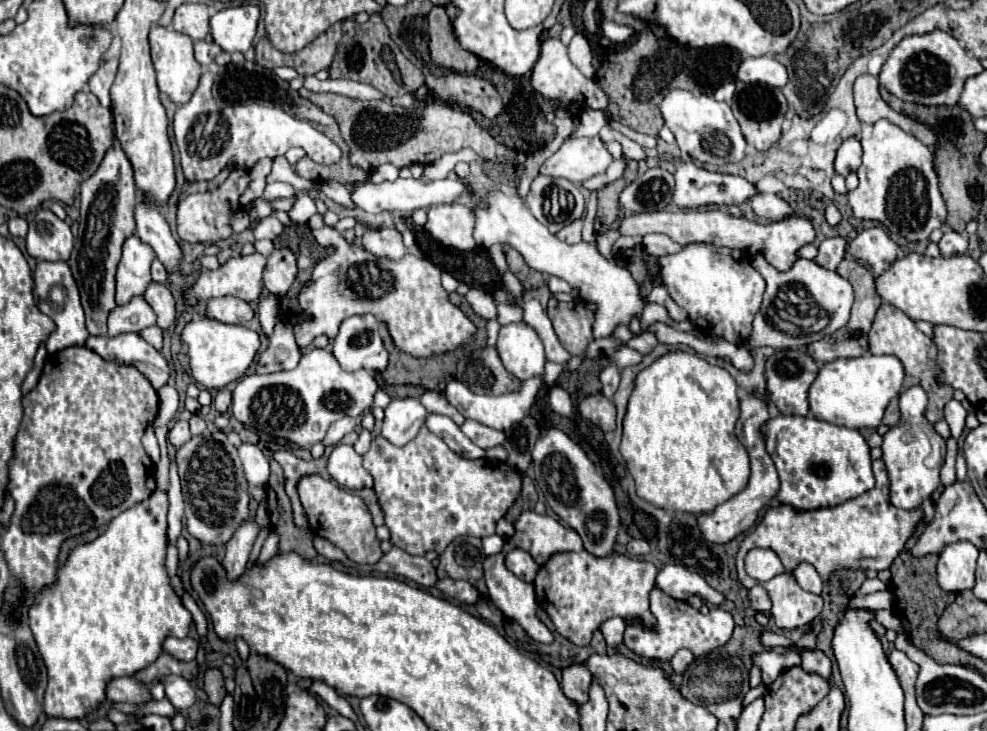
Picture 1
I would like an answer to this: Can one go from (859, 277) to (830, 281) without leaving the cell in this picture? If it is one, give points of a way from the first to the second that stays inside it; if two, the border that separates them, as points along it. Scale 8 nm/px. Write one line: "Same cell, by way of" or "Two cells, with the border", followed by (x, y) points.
Two cells, with the border (805, 348), (814, 341), (819, 341), (833, 335), (838, 329), (848, 324), (853, 305), (853, 287), (850, 281), (842, 277), (837, 270)

